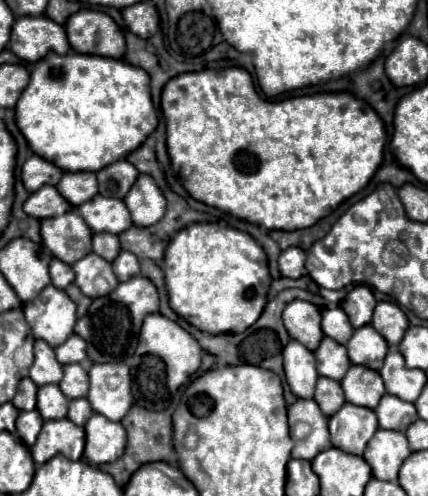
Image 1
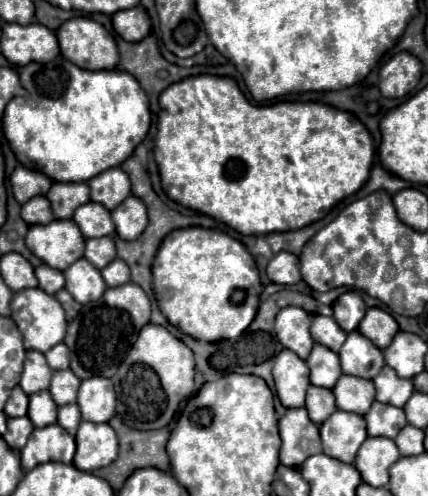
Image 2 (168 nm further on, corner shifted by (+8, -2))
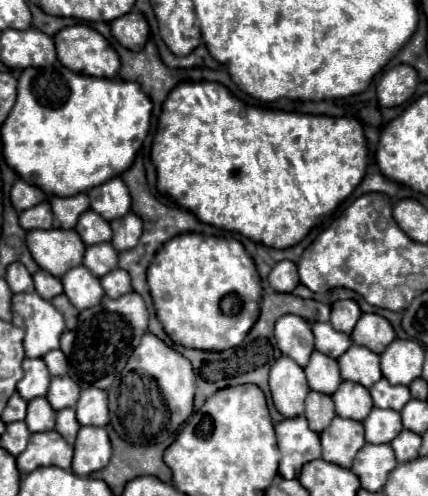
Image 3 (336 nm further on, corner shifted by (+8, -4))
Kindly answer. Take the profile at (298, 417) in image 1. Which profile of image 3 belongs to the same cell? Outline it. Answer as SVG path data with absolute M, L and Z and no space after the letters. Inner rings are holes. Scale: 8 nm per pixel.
M304 416L284 418L278 422L276 438L282 452L280 474L284 478L296 478L306 462L322 456L320 436L308 428L308 420Z

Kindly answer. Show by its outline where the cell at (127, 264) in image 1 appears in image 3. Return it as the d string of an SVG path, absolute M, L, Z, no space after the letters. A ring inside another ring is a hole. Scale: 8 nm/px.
M120 268L102 276L100 282L102 282L102 288L104 288L106 296L110 296L110 298L120 298L122 294L128 294L128 290L132 290L130 274L126 270L120 270Z

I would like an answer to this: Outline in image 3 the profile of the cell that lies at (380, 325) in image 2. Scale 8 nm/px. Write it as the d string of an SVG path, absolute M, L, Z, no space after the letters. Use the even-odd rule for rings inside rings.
M362 314L352 332L354 344L368 346L370 350L376 350L376 354L382 354L394 338L396 338L394 328L380 314Z

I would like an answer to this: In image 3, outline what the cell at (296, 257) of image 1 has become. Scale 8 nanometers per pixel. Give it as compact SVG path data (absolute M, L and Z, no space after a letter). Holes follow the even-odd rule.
M290 260L278 262L272 268L272 272L268 276L268 282L276 292L292 292L300 284L300 278L296 274L296 264L290 262Z

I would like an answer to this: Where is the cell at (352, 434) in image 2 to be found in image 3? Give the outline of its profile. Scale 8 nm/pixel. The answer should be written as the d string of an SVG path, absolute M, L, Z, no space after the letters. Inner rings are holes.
M336 416L330 426L320 434L322 438L322 458L350 468L356 452L366 444L364 426L356 420L346 420Z

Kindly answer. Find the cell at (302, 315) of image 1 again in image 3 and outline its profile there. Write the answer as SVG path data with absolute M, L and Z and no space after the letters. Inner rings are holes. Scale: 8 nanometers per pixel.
M284 314L276 322L274 336L282 354L290 356L300 366L308 364L308 358L314 350L314 336L310 324L304 318L296 314Z

